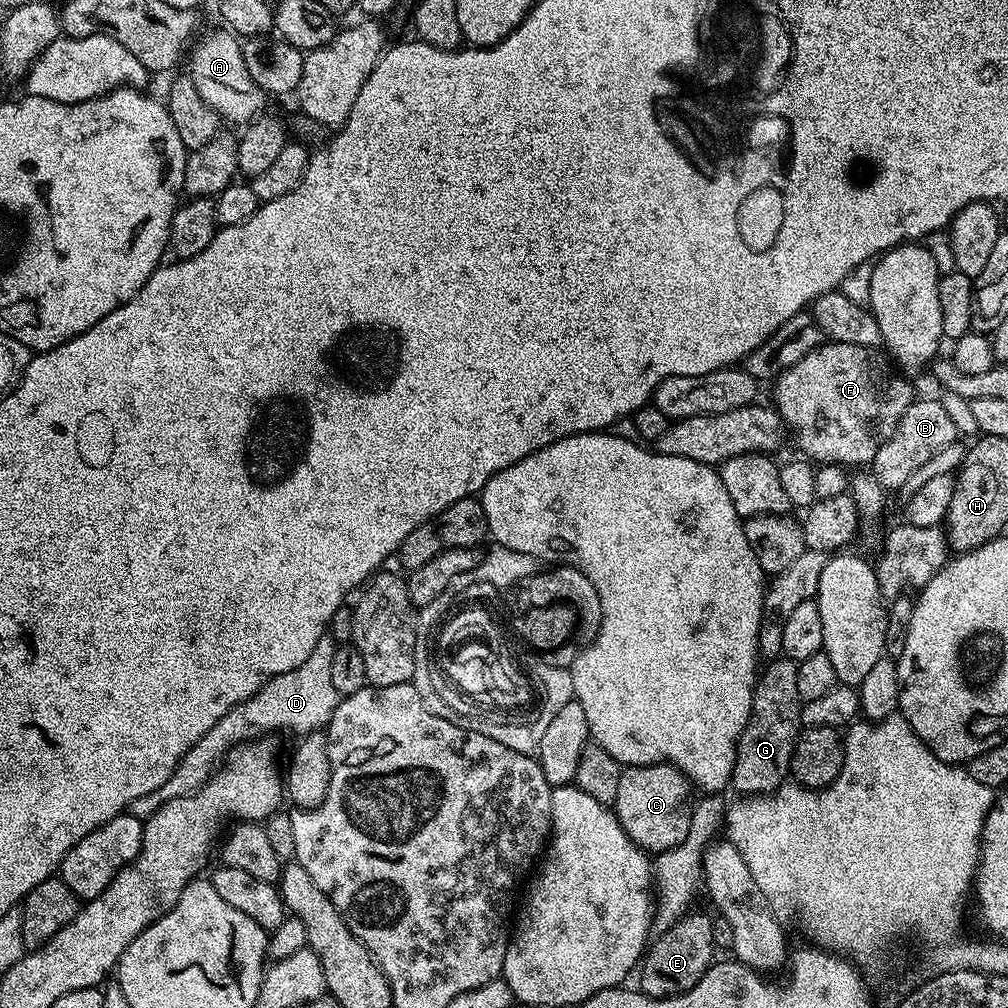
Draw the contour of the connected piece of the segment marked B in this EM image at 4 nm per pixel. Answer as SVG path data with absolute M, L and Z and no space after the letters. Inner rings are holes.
M913 399L906 414L902 414L894 434L890 434L890 438L880 447L878 454L874 454L870 471L876 475L884 489L903 489L907 485L910 474L914 474L914 470L920 469L928 459L934 458L938 450L957 443L957 440L958 433L955 430L953 419L946 414L945 407L940 404L939 399Z

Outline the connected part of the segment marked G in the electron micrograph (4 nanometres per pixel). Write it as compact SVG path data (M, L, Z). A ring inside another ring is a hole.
M787 658L770 660L763 665L762 671L756 677L750 718L740 735L732 771L731 787L737 788L741 797L769 795L785 783L789 775L796 738L802 731L802 701L798 694L796 665L797 661Z

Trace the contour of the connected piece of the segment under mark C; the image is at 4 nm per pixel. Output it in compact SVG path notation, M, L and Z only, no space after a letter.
M671 762L625 767L618 778L614 811L622 830L648 854L669 852L688 837L692 821L694 785L684 771Z

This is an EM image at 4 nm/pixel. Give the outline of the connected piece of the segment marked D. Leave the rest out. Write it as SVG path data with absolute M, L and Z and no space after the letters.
M324 635L318 646L314 646L314 654L310 654L310 658L302 662L302 666L270 678L270 682L266 682L262 690L218 718L218 722L214 722L214 726L185 754L182 762L178 762L174 774L170 774L170 778L166 778L166 782L162 782L158 790L133 802L131 816L142 821L149 820L166 802L197 792L238 744L259 741L267 737L264 736L267 732L280 732L283 728L289 728L295 734L327 729L330 718L342 699L334 690L334 681L330 675L337 647L331 636Z

